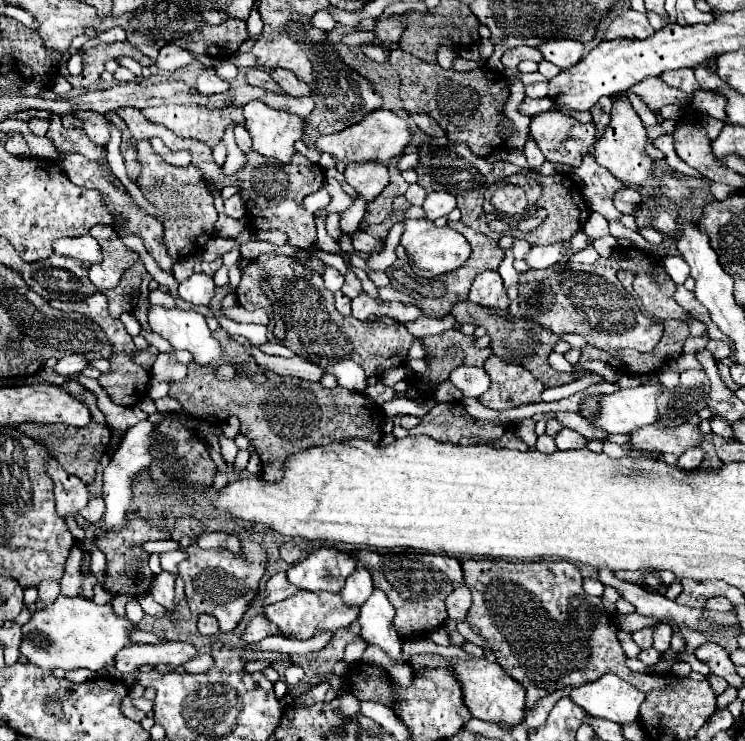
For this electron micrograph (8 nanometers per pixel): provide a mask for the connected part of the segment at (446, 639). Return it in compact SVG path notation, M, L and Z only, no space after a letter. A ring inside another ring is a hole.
M443 627L432 629L428 637L437 645L440 646L450 645L450 635Z

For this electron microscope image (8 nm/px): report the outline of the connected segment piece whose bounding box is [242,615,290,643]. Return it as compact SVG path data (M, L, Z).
M258 615L248 624L242 635L247 643L258 643L268 636L278 635L290 639L290 636L284 636L277 626L268 621L264 616Z

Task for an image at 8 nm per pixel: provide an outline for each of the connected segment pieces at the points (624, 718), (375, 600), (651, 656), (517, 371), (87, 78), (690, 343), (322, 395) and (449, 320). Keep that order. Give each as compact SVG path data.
M606 674L594 682L572 688L570 700L582 706L590 716L612 720L616 724L632 724L638 720L638 706L644 696L620 676Z
M374 590L366 604L360 608L358 624L360 624L360 638L368 644L380 646L392 660L404 662L402 658L402 640L394 628L394 606L388 602L386 594Z
M646 648L646 650L640 652L638 658L640 658L646 666L654 666L654 664L660 662L660 656L662 656L662 654L660 654L656 648Z
M490 356L484 362L492 384L482 396L482 404L492 410L508 410L522 404L540 402L540 392L544 386L522 366L506 364L498 356Z
M112 42L112 44L98 44L84 52L84 70L80 76L68 76L72 88L88 88L92 86L100 74L104 72L104 64L108 60L118 60L122 56L132 56L130 42Z
M707 331L704 333L703 336L700 337L688 337L683 346L683 353L695 353L696 350L701 350L702 348L705 348L709 339L710 338L708 336Z
M218 328L214 336L218 336L220 344L228 348L230 364L234 364L236 376L232 380L218 380L214 370L190 362L188 376L180 382L172 382L168 394L176 398L192 418L204 420L210 426L236 416L240 420L240 434L244 434L260 454L262 478L266 482L282 480L286 460L300 450L348 442L352 438L372 440L372 444L382 440L384 434L380 424L384 416L366 394L352 392L342 386L328 390L318 382L292 376L276 376L272 372L266 374L264 384L258 384L250 378L250 372L258 370L252 356L248 356L246 350L224 328Z
M446 314L444 318L438 318L438 320L432 320L432 318L420 318L416 322L410 322L406 324L408 330L414 330L414 336L428 336L428 334L440 334L440 332L446 332L450 328L456 326L456 318L454 314Z

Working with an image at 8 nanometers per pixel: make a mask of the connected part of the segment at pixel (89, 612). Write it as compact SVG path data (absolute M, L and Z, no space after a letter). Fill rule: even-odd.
M58 596L50 608L34 612L32 620L22 626L24 638L20 652L32 664L46 670L88 668L92 672L104 672L114 666L114 656L126 648L126 644L134 644L130 640L130 632L134 630L138 630L138 626L126 616L116 616L110 604L100 606L80 596Z

